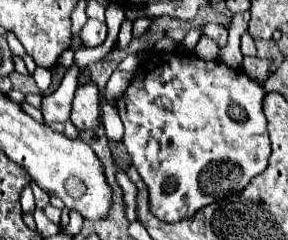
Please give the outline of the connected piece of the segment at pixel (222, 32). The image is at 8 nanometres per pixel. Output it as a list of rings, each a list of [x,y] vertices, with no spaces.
[[[208,23],[208,25],[204,27],[204,35],[208,35],[210,39],[214,39],[220,49],[226,47],[226,43],[228,43],[228,29],[223,25]]]

